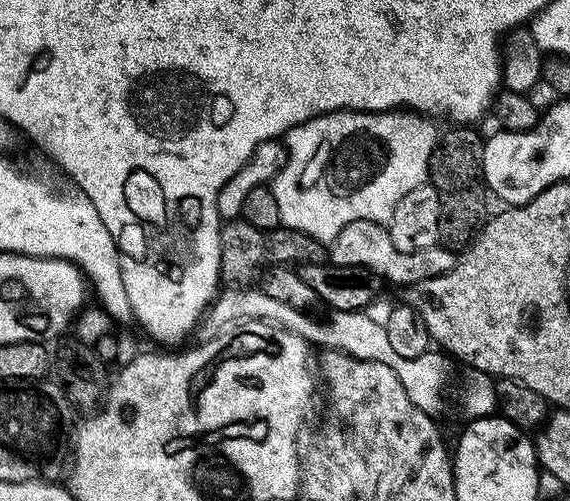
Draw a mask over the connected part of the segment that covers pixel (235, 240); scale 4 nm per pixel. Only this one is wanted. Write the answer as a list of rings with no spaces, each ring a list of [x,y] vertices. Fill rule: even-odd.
[[[244,219],[227,220],[222,226],[221,283],[226,286],[246,286],[271,264],[297,265],[299,262],[322,262],[328,252],[323,241],[300,230],[279,226],[274,231],[262,231]]]

